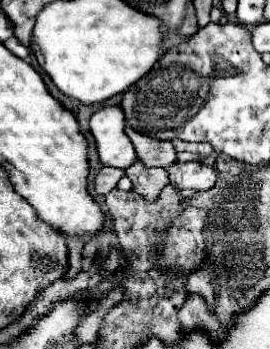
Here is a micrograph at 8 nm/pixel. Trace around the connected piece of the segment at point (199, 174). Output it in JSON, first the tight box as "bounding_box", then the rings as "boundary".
{"bounding_box":[168,162,218,190],"boundary":[[[182,162],[182,164],[172,164],[168,168],[170,182],[180,188],[194,188],[194,190],[210,190],[218,178],[216,168],[206,166],[202,162]]]}

